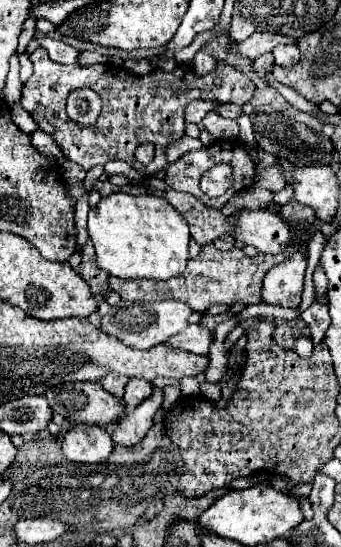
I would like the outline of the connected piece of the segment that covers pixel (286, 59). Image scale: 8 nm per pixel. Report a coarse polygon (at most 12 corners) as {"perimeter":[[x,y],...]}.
{"perimeter":[[278,45],[272,55],[278,65],[290,67],[298,61],[296,45]]}

